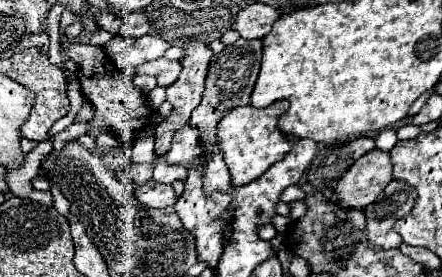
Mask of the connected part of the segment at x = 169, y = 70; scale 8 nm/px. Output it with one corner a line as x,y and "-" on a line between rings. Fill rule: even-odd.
153,59
153,61
149,61
149,65
153,65
153,69
147,75
155,77
157,79
157,85
161,85
161,87
171,85
179,77
179,73
181,73
181,63
179,61

